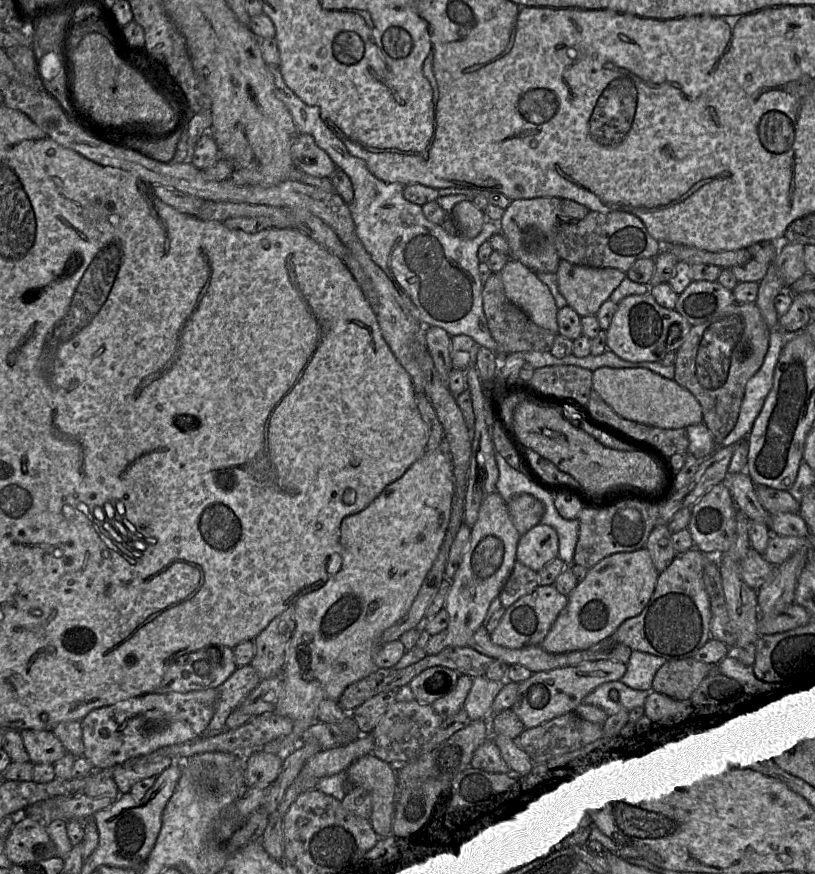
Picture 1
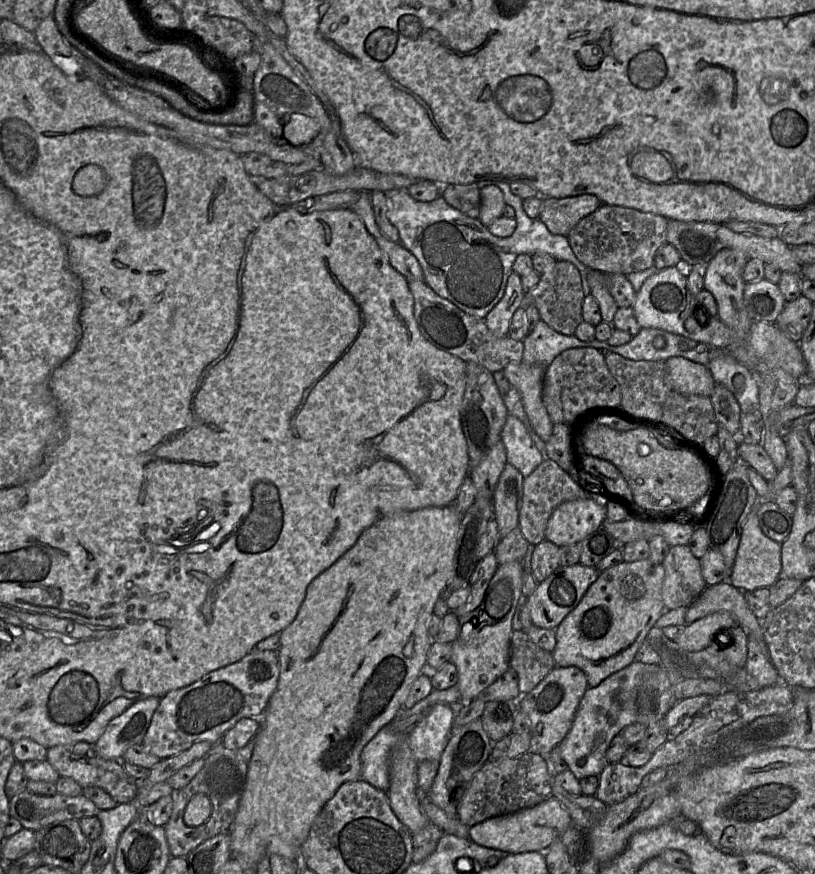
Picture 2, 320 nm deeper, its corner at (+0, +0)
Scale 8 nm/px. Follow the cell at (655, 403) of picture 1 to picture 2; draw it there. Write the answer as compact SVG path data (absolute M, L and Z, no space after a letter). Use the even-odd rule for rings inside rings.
M670 357L664 361L671 387L685 395L712 395L715 381L707 365L683 357Z

